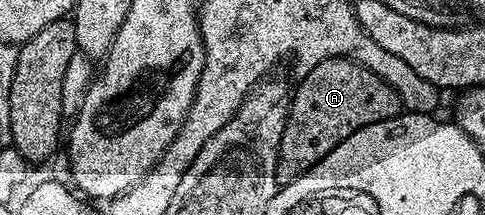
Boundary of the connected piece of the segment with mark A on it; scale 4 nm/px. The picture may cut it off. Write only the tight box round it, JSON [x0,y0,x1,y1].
[275,59,401,185]

